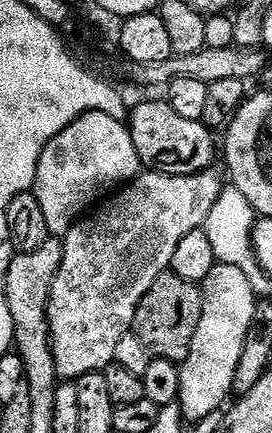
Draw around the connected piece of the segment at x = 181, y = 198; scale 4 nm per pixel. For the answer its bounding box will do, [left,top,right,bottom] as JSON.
[46,170,224,381]

